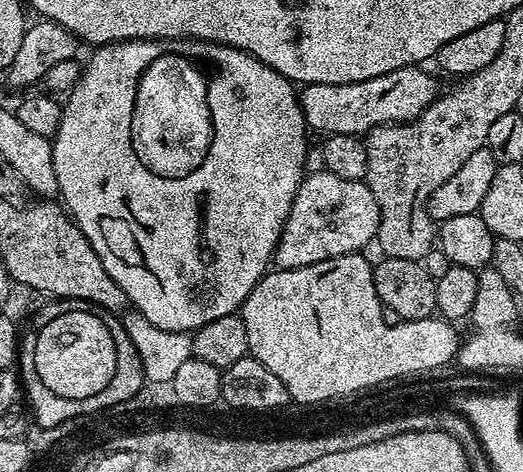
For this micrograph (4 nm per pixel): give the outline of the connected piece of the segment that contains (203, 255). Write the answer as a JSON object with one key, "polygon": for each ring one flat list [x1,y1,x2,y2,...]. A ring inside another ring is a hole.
{"polygon":[[164,37,153,41,113,41,111,45,97,46,91,53,94,54,84,61,79,81,75,83,74,88,69,91,68,96,65,98,67,101,64,101,62,105,58,133,52,139,61,204,68,210,74,222,80,227,80,231,88,239,90,246,96,251,104,271,108,271,111,279,124,291,127,302,133,308,138,309,144,319,164,331,193,334,194,330,204,327,204,323,212,323,212,319,220,319,229,313,238,313,243,303,248,299,250,292,256,287,258,280,266,276,271,268,274,250,277,249,278,240,282,237,282,228,288,219,288,211,296,199,296,191,302,185,304,176,302,168,306,165,306,135,308,135,308,128,301,111,299,90,291,82,287,81,285,77,281,77,275,69,268,68,263,61,256,59,250,53,233,49,230,45,221,45,215,41,201,41,195,37]]}

